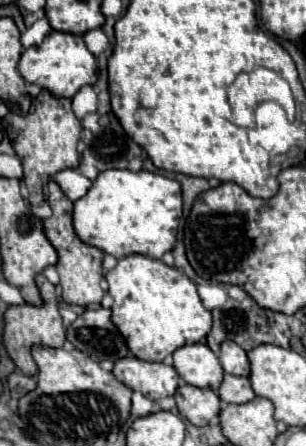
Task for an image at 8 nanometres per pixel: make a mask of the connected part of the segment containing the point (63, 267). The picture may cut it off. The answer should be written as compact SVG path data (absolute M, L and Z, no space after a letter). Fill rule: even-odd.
M50 180L48 182L48 204L52 208L52 216L44 220L44 234L58 252L58 262L56 270L60 274L60 288L62 288L62 298L66 304L78 304L78 306L88 306L88 304L100 304L104 290L100 286L102 282L102 256L104 252L84 244L74 228L72 228L72 202L64 196L60 186Z

